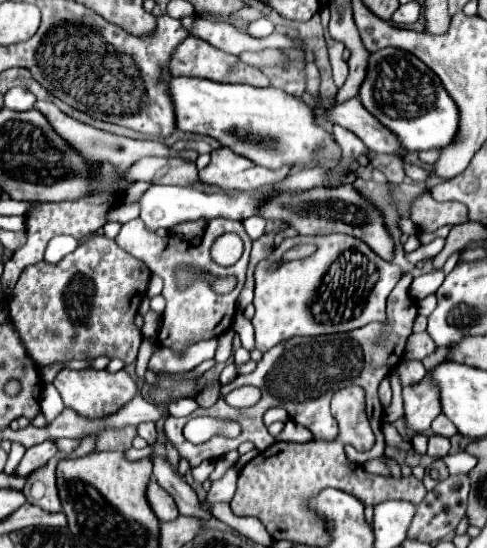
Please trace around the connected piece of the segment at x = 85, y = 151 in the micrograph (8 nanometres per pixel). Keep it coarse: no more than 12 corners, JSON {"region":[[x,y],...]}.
{"region":[[50,101],[42,115],[90,163],[112,163],[122,175],[142,157],[198,159],[158,141],[100,131]]}

